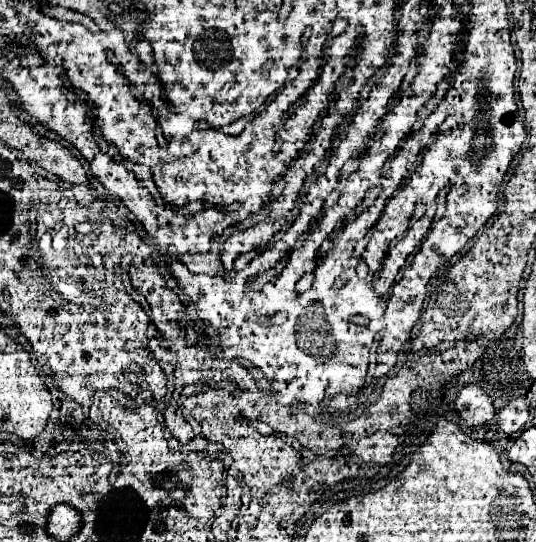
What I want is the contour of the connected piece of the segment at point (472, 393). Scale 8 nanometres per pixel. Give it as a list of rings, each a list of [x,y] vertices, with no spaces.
[[[468,384],[458,392],[456,410],[470,430],[486,426],[494,418],[494,404],[478,384]]]

